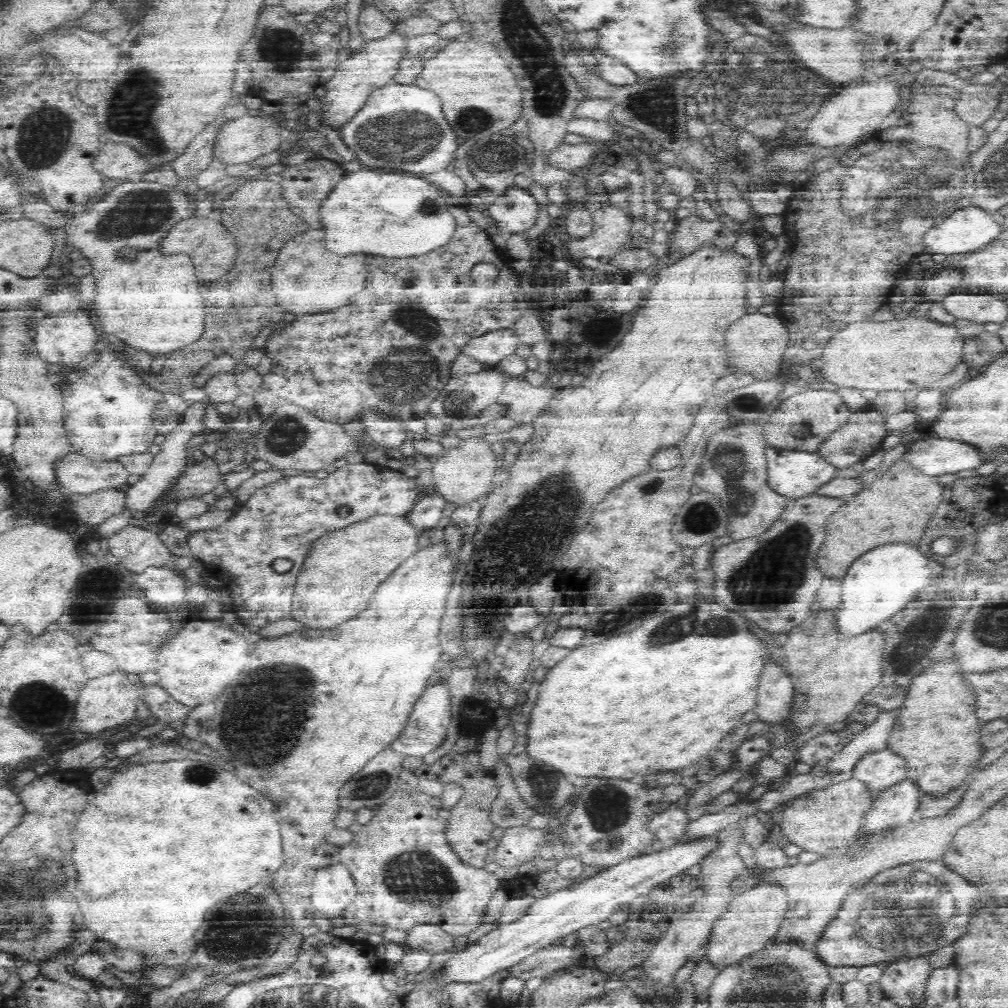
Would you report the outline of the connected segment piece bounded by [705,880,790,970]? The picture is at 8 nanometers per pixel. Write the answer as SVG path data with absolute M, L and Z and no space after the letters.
M762 880L753 888L742 892L739 895L734 895L734 898L729 904L728 910L725 910L715 921L707 942L706 956L710 960L713 968L723 969L724 966L731 962L740 960L744 955L752 951L761 949L775 939L779 931L780 924L784 915L787 913L787 906L790 902L786 887L782 883L776 881Z

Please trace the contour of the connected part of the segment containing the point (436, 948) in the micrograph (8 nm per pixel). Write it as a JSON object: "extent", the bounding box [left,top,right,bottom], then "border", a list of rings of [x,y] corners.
{"extent":[402,923,453,955],"border":[[[422,923],[406,932],[402,945],[406,944],[412,950],[434,955],[453,948],[453,937],[434,923]]]}

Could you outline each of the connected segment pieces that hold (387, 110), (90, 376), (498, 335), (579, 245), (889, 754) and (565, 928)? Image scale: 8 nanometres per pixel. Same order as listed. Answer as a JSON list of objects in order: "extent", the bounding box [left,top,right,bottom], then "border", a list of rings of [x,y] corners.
[{"extent":[341,83,458,174],"border":[[[392,83],[372,91],[362,110],[341,129],[343,140],[363,166],[432,174],[452,166],[458,144],[442,120],[438,98],[416,85]]]},{"extent":[63,336,164,460],"border":[[[108,336],[108,341],[113,343],[113,348],[102,351],[98,360],[91,365],[83,364],[72,374],[64,374],[70,383],[70,390],[63,393],[64,434],[72,450],[92,460],[112,460],[146,452],[158,434],[152,425],[154,406],[164,400],[164,393],[148,388],[140,380],[144,376],[126,364],[121,355],[125,344],[114,336]]]},{"extent":[461,329,519,367],"border":[[[502,329],[470,338],[462,346],[461,353],[491,367],[514,353],[519,344],[513,329]]]},{"extent":[564,208,652,260],"border":[[[602,208],[593,213],[593,228],[586,237],[573,239],[572,235],[564,240],[564,250],[568,256],[573,259],[581,260],[588,256],[595,259],[610,257],[616,251],[624,248],[640,247],[645,249],[650,246],[652,240],[637,238],[628,246],[625,244],[629,240],[628,232],[632,223],[630,219],[622,213],[619,208]]]},{"extent":[853,744,906,794],"border":[[[886,744],[886,746],[880,750],[866,752],[854,765],[853,776],[867,782],[868,787],[876,794],[897,780],[906,777],[906,769],[906,758],[898,754],[898,752],[895,752]]]},{"extent":[445,838,715,982],"border":[[[713,838],[698,840],[690,844],[678,844],[664,849],[654,849],[654,852],[638,855],[626,859],[614,866],[610,866],[600,876],[580,882],[572,888],[558,891],[552,896],[546,896],[534,902],[528,909],[526,916],[518,922],[500,926],[491,930],[478,941],[469,943],[463,950],[456,950],[456,954],[445,964],[445,982],[478,982],[482,978],[490,978],[496,970],[513,967],[528,955],[535,953],[542,947],[555,944],[565,934],[572,930],[580,930],[589,924],[597,924],[605,920],[624,901],[644,898],[647,892],[659,882],[668,877],[682,877],[683,871],[697,864],[715,844]]]}]

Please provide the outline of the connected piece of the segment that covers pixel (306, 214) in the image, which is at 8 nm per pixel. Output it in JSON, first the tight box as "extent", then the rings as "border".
{"extent":[277,156,346,229],"border":[[[316,156],[316,158],[304,160],[301,164],[288,165],[278,173],[280,180],[277,184],[282,194],[281,198],[284,199],[286,206],[294,215],[306,222],[311,229],[322,228],[322,224],[319,222],[320,215],[318,215],[320,204],[328,196],[328,191],[333,187],[333,184],[336,184],[345,173],[346,170],[342,164]]]}

